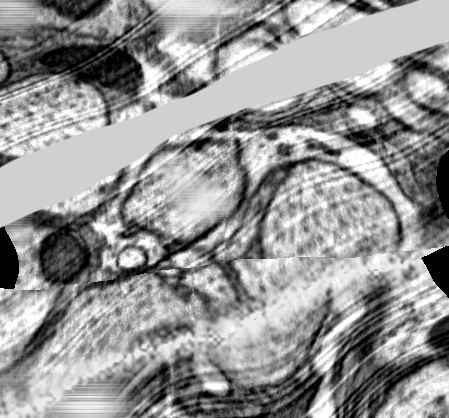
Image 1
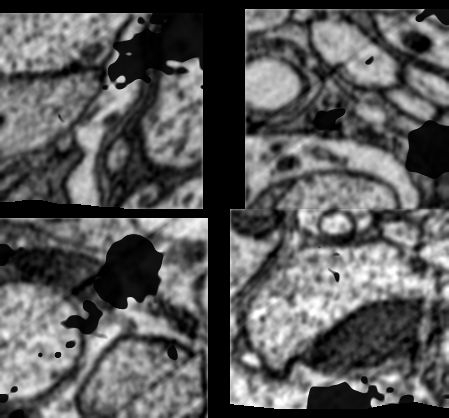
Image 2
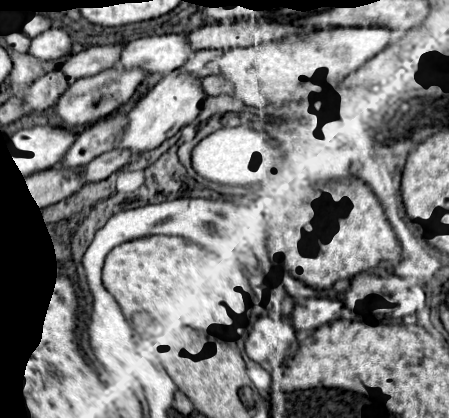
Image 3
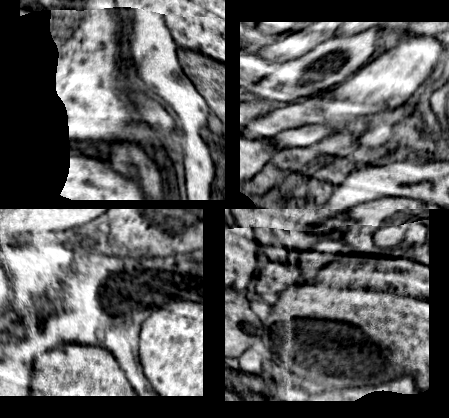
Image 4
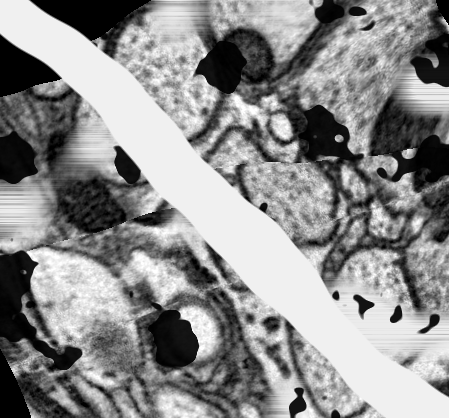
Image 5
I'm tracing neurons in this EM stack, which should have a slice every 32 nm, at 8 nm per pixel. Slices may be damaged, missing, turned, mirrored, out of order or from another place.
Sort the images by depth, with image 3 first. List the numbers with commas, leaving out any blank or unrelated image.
3, 2, 1, 5, 4

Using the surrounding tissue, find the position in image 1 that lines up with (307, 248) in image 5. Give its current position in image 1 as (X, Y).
(251, 163)

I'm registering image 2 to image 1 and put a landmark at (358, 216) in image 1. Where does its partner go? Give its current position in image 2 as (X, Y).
(360, 208)

